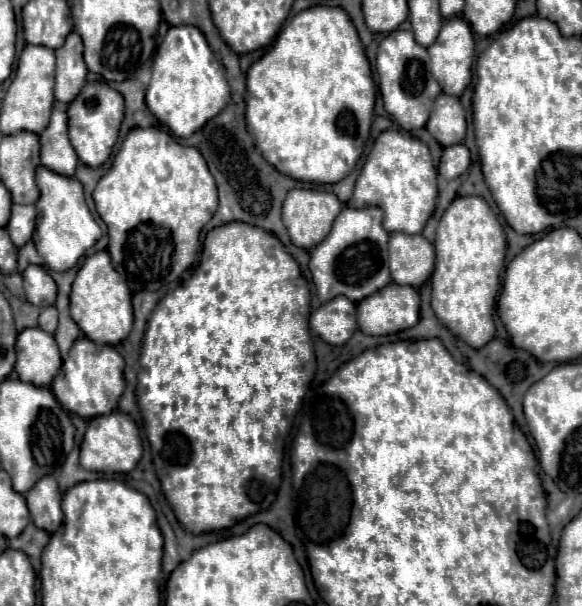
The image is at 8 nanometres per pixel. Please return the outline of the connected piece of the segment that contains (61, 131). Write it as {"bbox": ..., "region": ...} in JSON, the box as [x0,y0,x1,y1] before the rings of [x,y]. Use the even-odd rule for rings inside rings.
{"bbox":[40,106,78,176],"region":[[[58,106],[52,108],[50,124],[40,134],[40,160],[46,168],[64,174],[74,176],[74,170],[78,166],[78,156],[74,154],[74,146],[70,146],[68,138],[68,126],[66,126],[66,112]]]}

